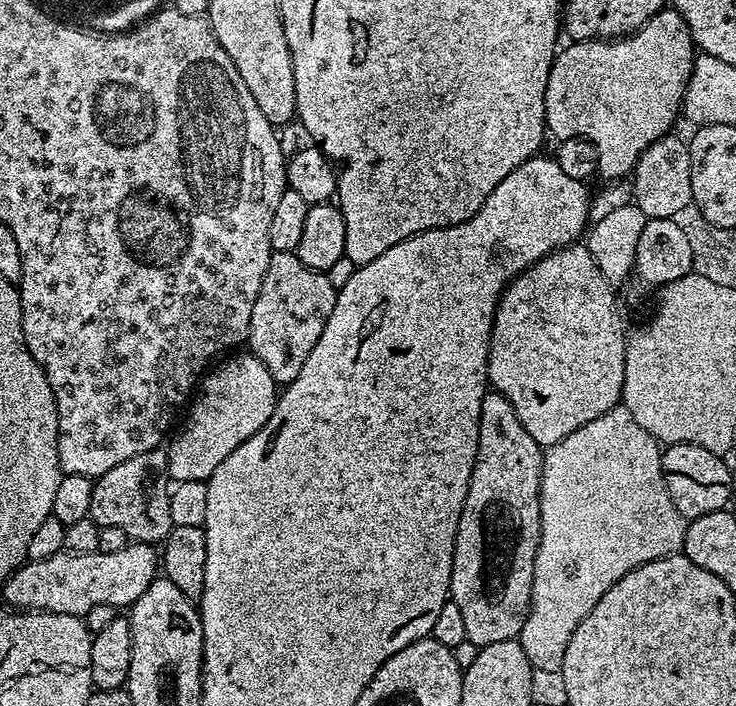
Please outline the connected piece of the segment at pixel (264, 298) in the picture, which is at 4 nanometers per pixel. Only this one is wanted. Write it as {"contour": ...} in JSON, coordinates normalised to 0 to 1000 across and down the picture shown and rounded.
{"contour":[[[371,357],[367,377],[361,377],[361,394],[356,394],[356,411],[351,411],[351,428],[345,428],[345,445],[340,445],[340,467],[336,492],[344,504],[351,506],[356,518],[367,524],[376,545],[390,547],[421,507],[421,496],[432,490],[432,479],[438,479],[438,467],[443,467],[443,456],[448,456],[448,445],[454,445],[454,428],[458,409],[448,399],[446,387],[421,382],[405,367],[401,357]]]}

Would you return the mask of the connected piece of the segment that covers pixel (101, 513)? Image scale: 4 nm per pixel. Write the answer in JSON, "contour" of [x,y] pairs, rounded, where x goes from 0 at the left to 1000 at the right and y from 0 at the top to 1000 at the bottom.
{"contour":[[[219,632],[209,637],[198,637],[198,643],[188,643],[166,660],[155,660],[155,666],[144,666],[144,671],[129,676],[122,700],[122,722],[120,729],[133,746],[156,745],[174,759],[175,766],[211,772],[221,768],[236,746],[231,734],[231,676],[228,671],[228,637]]]}

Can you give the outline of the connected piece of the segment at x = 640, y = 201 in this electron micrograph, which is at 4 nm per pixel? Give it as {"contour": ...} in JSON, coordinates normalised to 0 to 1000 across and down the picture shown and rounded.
{"contour":[[[909,190],[890,198],[868,221],[856,252],[856,275],[876,310],[906,312],[921,306],[940,289],[942,263],[938,254],[938,218],[933,203]]]}

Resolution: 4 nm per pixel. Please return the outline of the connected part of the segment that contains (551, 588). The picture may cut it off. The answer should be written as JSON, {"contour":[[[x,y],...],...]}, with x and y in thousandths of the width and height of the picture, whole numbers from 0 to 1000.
{"contour":[[[846,575],[823,581],[807,598],[785,603],[780,615],[769,615],[764,626],[742,636],[734,678],[734,766],[726,790],[723,851],[717,880],[704,902],[730,953],[760,953],[780,892],[785,892],[791,875],[813,858],[813,847],[834,824],[878,796],[928,783],[935,738],[910,711],[899,671],[898,639],[894,625],[878,615]]]}

